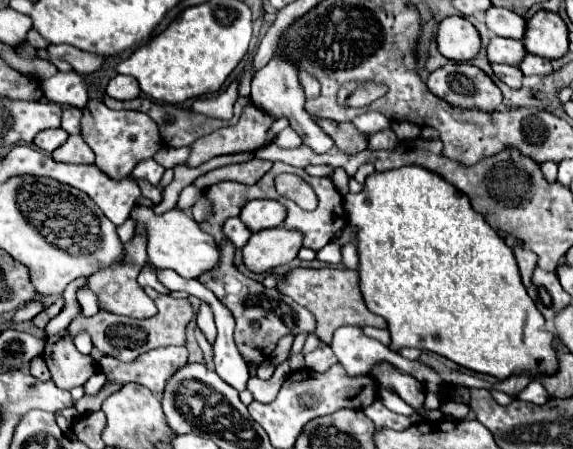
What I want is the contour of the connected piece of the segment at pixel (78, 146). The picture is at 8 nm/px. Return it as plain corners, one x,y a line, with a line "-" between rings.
69,135
69,139
53,151
53,159
61,163
93,163
93,151
85,147
85,141
79,135

